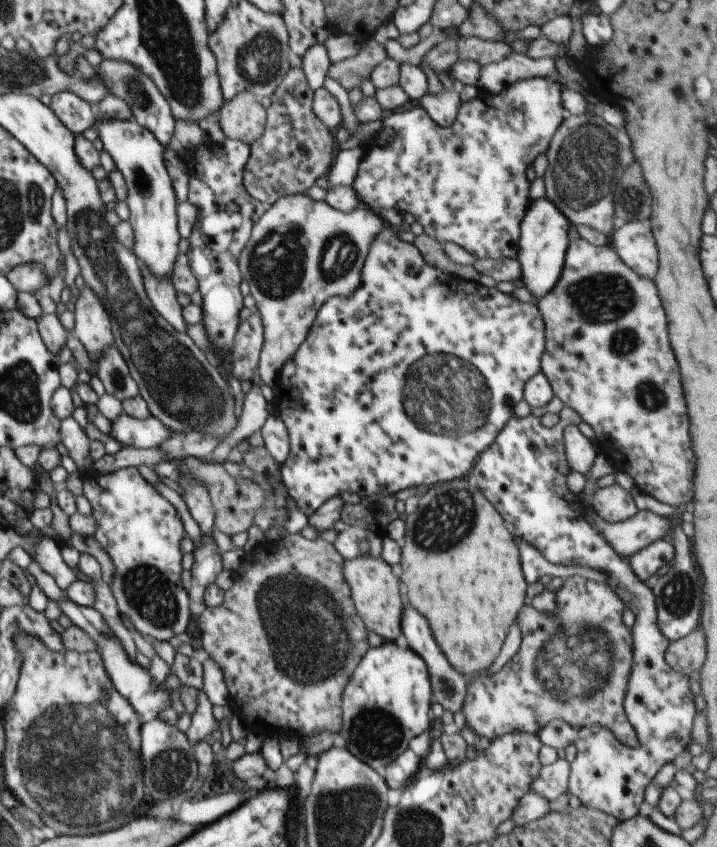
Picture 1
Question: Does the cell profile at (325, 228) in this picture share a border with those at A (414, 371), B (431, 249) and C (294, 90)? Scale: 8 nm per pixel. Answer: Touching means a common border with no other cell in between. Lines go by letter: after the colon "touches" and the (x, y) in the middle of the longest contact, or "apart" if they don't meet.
A: touches (324, 302)
B: apart
C: touches (286, 195)

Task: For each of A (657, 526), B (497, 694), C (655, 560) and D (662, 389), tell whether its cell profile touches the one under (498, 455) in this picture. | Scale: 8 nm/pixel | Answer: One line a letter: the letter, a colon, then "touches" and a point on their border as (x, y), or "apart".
A: touches (611, 546)
B: touches (623, 707)
C: touches (636, 573)
D: touches (575, 411)

